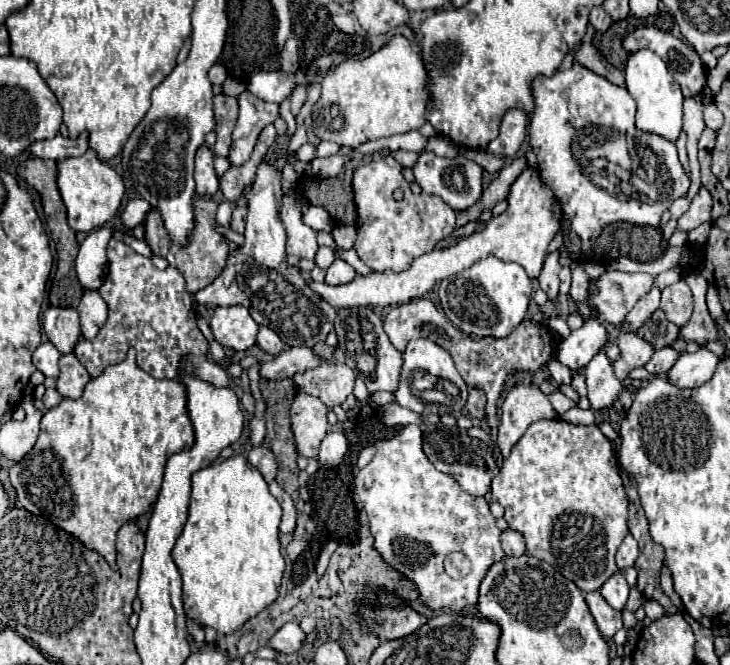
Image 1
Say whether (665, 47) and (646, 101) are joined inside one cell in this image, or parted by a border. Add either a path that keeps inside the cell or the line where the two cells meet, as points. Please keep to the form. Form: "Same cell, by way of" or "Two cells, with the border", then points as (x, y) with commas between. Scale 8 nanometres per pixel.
Two cells, with the border (630, 54), (644, 49), (649, 49), (658, 54), (665, 61), (669, 72), (679, 83), (684, 99)

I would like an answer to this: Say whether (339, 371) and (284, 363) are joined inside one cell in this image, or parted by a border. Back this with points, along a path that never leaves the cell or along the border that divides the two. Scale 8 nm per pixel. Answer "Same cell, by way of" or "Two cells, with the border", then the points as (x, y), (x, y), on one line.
Two cells, with the border (293, 379), (293, 376), (295, 376), (295, 374), (303, 373), (306, 369), (314, 368), (314, 365), (319, 365), (323, 360)

